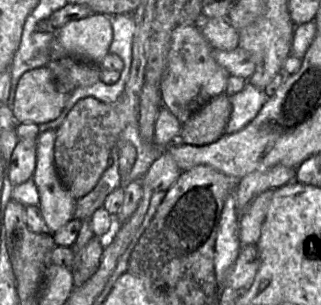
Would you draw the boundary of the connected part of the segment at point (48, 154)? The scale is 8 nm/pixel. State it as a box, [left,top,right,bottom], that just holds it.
[32,131,77,234]

